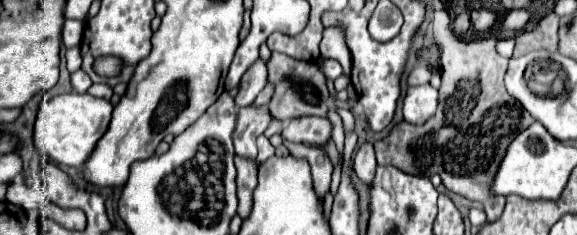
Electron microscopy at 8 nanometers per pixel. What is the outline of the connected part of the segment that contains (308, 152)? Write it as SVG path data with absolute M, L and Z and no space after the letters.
M284 140L284 146L288 148L292 158L306 158L310 168L312 168L312 182L314 182L314 190L316 196L320 200L324 200L328 188L330 188L330 178L332 178L332 162L330 158L324 154L322 148L316 146L302 146L302 144L292 144L288 140Z

